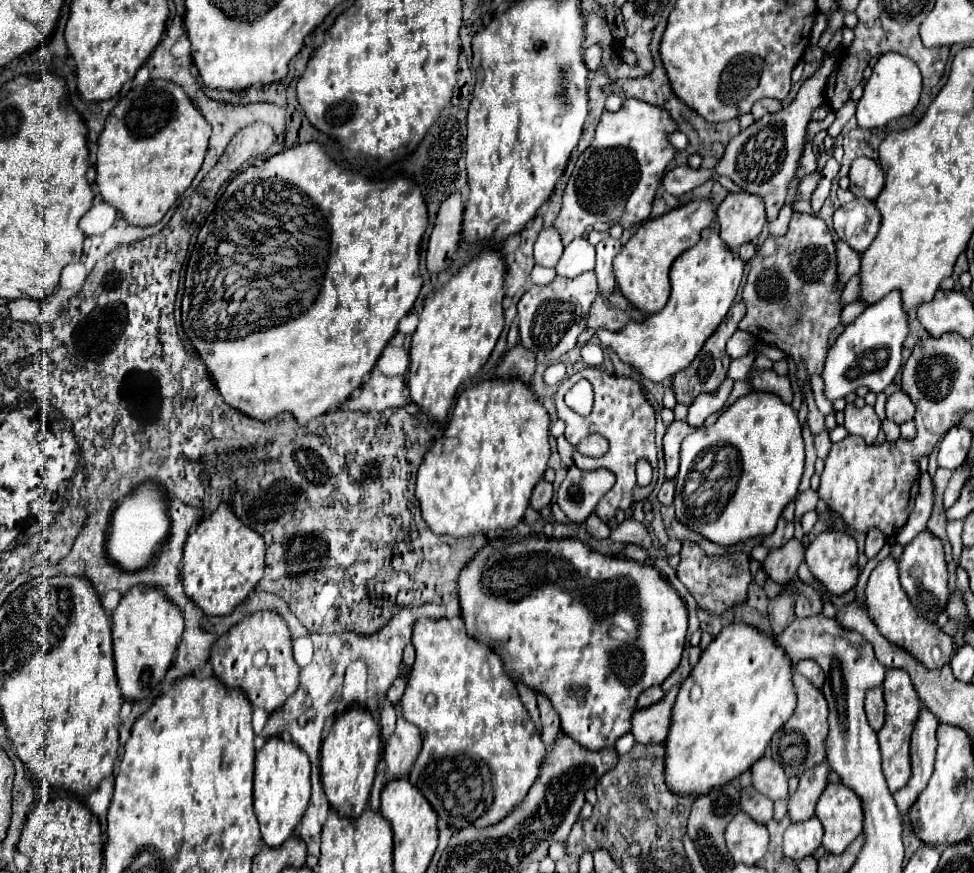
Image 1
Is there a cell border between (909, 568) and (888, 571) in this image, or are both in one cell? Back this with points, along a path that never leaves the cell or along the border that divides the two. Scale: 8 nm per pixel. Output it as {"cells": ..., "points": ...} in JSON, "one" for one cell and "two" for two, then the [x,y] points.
{"cells":"two","points":[[897,560],[899,580],[902,589],[904,589],[908,599],[910,599],[910,603],[912,603],[916,611],[924,619],[936,625]]}

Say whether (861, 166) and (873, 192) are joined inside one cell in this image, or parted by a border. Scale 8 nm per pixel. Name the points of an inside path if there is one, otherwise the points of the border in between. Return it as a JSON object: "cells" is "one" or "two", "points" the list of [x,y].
{"cells":"one","points":[[872,166]]}

